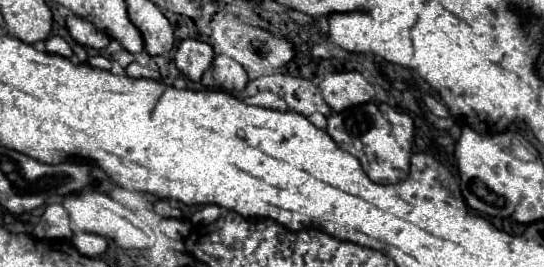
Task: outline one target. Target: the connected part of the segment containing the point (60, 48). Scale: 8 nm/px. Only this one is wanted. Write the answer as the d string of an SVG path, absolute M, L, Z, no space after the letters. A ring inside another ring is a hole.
M49 37L49 39L45 41L45 47L47 47L47 51L53 53L53 55L61 55L61 57L67 57L67 59L73 55L71 47L69 47L67 41L63 41L61 37Z

